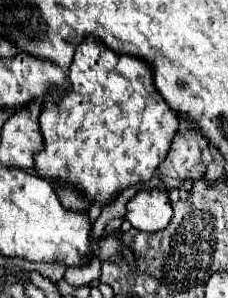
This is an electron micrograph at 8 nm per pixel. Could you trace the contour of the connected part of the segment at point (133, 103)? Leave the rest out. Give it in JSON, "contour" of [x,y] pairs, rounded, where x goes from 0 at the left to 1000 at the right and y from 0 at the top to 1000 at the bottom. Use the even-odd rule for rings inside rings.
{"contour":[[[382,121],[329,168],[329,195],[303,221],[303,275],[303,309],[232,295],[189,336],[171,416],[197,490],[154,517],[154,570],[171,591],[303,611],[399,678],[443,685],[478,678],[487,658],[583,617],[654,611],[706,537],[732,523],[741,483],[785,430],[785,389],[671,282],[662,221],[618,195],[513,181],[434,128]]]}

